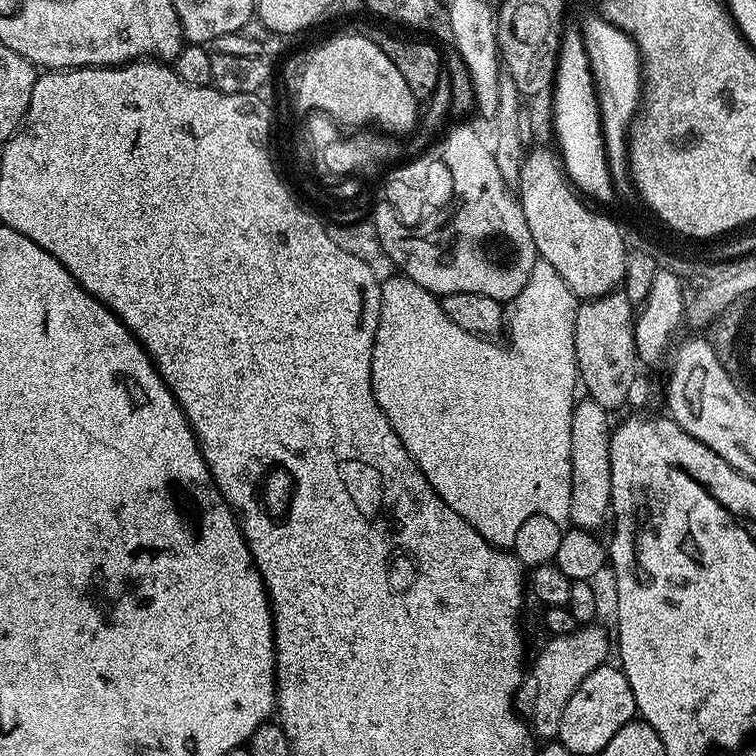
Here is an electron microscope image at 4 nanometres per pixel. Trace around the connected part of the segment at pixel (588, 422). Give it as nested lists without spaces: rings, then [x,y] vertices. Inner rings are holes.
[[[582,398],[572,409],[570,422],[570,460],[571,460],[571,498],[570,498],[570,522],[573,527],[581,528],[584,531],[595,531],[611,509],[612,495],[610,494],[610,456],[609,438],[611,436],[612,421],[608,416],[609,411],[594,402]]]

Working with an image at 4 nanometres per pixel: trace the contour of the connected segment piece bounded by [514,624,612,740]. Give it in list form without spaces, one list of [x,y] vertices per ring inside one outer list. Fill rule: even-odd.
[[[586,624],[577,627],[572,633],[551,637],[548,640],[550,642],[539,652],[533,666],[531,663],[525,673],[514,704],[539,739],[552,740],[559,735],[562,714],[570,695],[574,694],[586,674],[592,673],[609,659],[611,637],[596,625]]]

